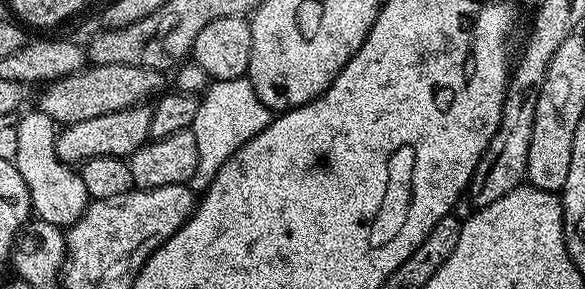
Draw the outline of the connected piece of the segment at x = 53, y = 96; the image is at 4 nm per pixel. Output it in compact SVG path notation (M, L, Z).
M141 64L88 66L72 76L51 81L38 108L60 126L86 122L86 118L98 118L102 114L114 114L118 110L147 105L149 101L165 91L164 76L165 73L161 69L147 68Z

